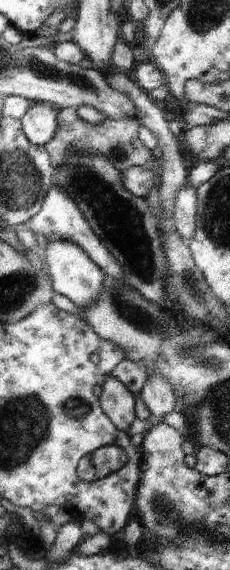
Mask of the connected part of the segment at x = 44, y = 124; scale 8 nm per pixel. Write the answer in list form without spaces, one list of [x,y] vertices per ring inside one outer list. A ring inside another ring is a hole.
[[[33,102],[20,119],[23,132],[32,145],[45,146],[58,127],[58,111],[47,103]]]

